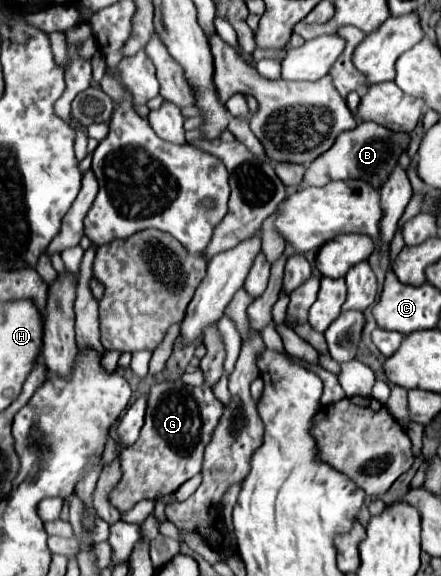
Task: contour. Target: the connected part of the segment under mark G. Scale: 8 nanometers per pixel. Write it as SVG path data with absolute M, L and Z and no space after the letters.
M216 323L214 327L206 327L204 345L208 353L200 361L200 367L206 375L202 387L190 387L184 385L180 379L176 379L176 381L158 383L150 389L146 423L140 431L138 441L120 453L122 479L108 495L110 505L116 507L120 513L126 513L142 499L160 499L164 495L170 495L192 475L200 473L204 447L224 411L224 405L212 393L214 383L224 373L222 363L226 357L222 335Z

